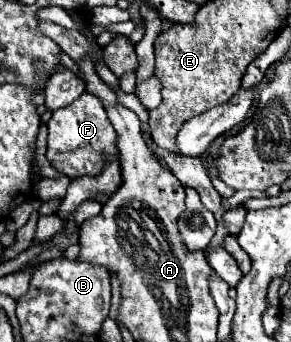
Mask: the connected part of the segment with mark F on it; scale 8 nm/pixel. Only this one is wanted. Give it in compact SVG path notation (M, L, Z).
M83 92L77 100L69 106L59 108L53 112L51 120L47 122L47 160L49 164L65 174L65 176L85 176L85 174L99 174L105 162L103 152L111 158L117 154L117 132L111 120L105 116L105 108L97 96Z

